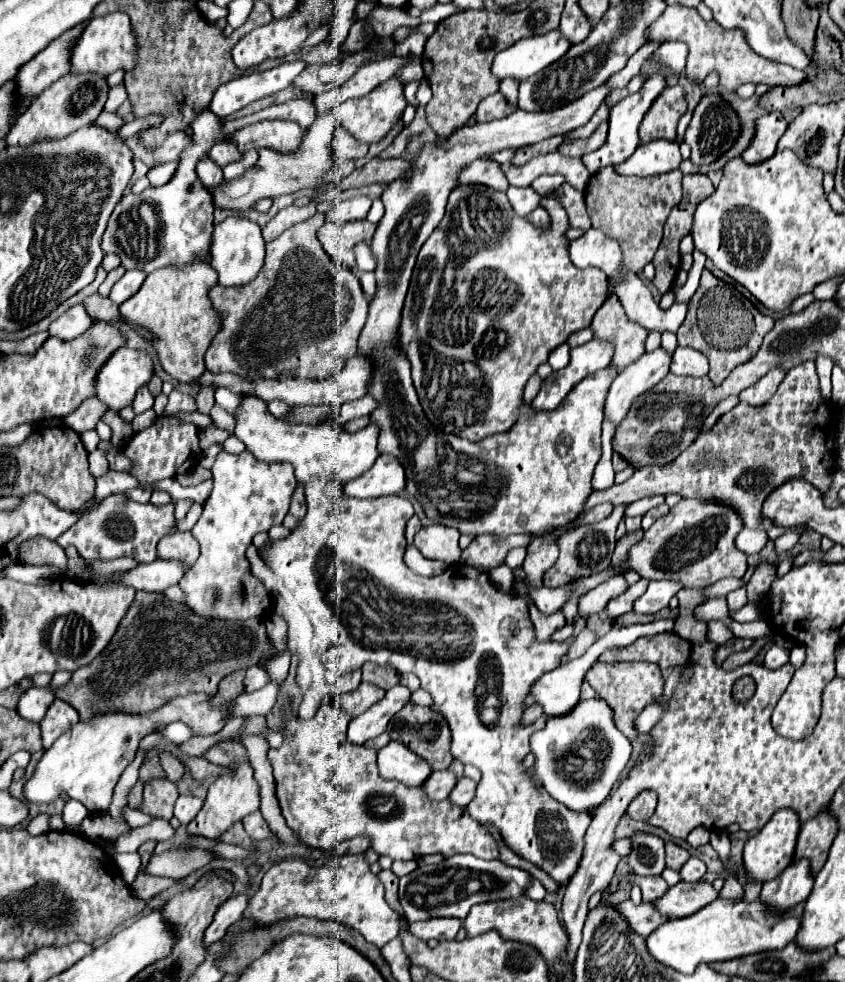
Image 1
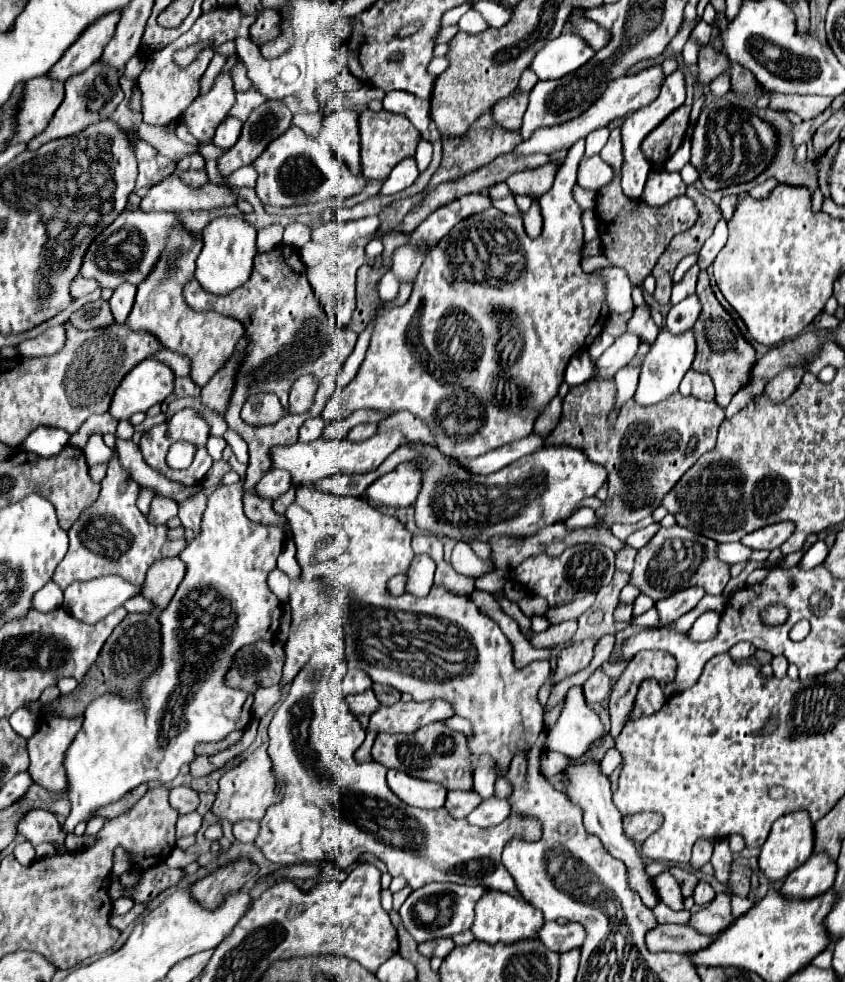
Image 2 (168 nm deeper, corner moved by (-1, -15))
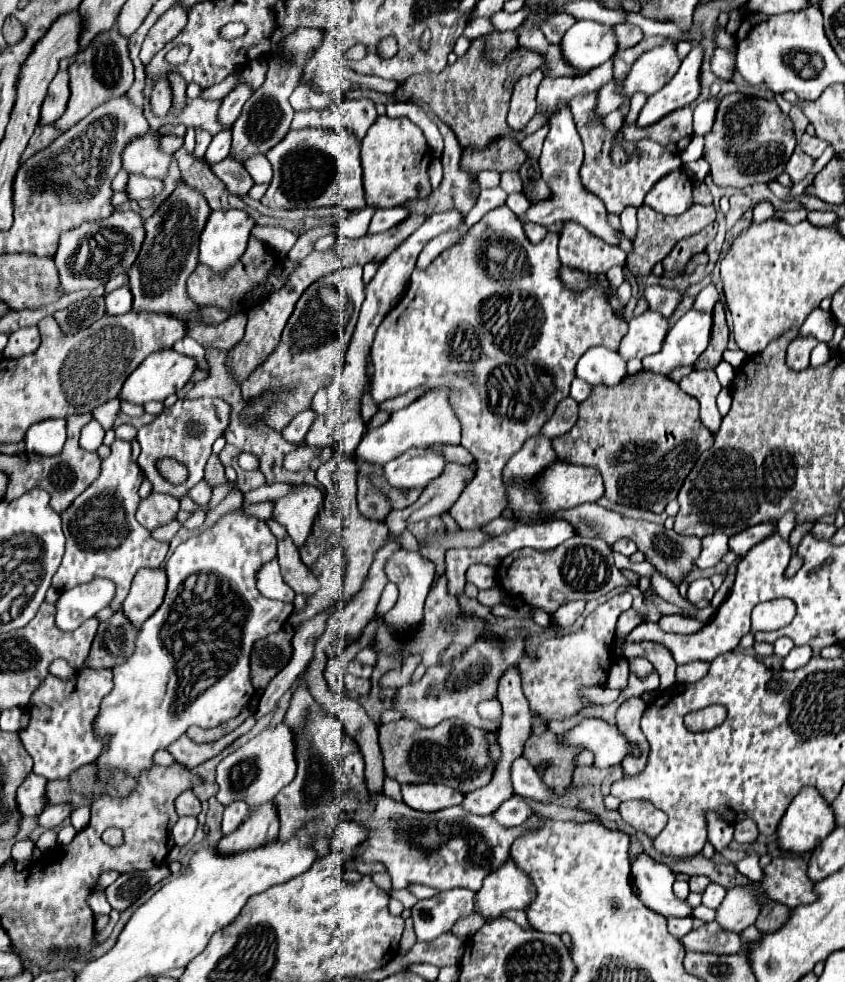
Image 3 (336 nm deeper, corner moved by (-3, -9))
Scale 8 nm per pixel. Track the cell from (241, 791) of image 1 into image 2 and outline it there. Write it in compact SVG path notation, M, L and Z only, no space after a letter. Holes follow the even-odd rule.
M262 743L258 749L254 749L240 765L236 765L234 769L228 769L218 785L218 793L216 793L216 801L212 805L212 813L218 815L220 819L228 819L230 823L236 823L240 819L256 819L260 821L266 813L266 809L272 803L280 803L280 793L278 793L278 779L274 775L272 769L272 759L266 751L268 743Z

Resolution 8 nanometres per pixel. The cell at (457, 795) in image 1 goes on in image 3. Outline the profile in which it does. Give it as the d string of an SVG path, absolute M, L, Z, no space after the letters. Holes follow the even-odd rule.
M510 797L508 801L504 801L504 803L492 813L492 817L494 817L500 825L514 827L514 825L524 823L530 813L532 813L532 809L530 809L520 797Z

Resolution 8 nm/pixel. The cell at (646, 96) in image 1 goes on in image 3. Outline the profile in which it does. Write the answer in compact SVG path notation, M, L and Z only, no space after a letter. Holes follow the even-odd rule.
M692 47L688 57L682 61L678 73L672 77L670 83L666 83L658 93L650 95L646 105L642 107L636 125L648 127L662 119L664 115L690 105L698 93L700 93L700 63L702 63L702 49Z

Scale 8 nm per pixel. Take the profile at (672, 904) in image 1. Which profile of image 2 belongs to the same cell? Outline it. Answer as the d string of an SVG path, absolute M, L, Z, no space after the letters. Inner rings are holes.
M718 893L718 897L708 907L700 909L690 919L690 925L696 927L696 931L708 935L718 935L720 931L726 931L732 923L734 923L734 915L728 893Z

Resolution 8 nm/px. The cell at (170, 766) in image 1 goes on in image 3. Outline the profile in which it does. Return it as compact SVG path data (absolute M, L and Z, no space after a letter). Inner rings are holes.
M192 789L184 791L184 793L176 799L176 811L178 811L178 815L194 815L194 817L200 813L200 801L198 801L198 797L194 795Z

